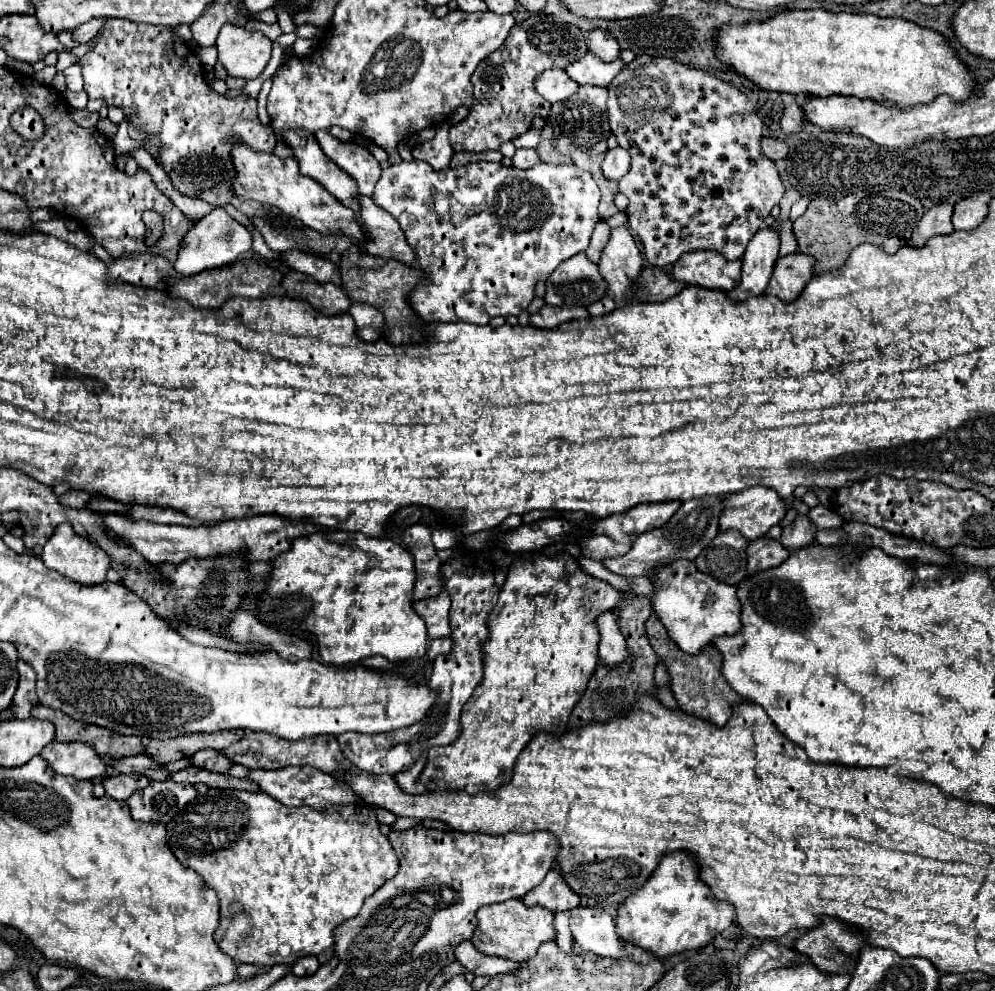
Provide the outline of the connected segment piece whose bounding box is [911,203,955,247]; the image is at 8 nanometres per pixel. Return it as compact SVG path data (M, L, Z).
M941 203L931 207L923 219L917 223L913 235L911 235L911 245L915 247L923 247L923 243L927 243L927 239L935 237L935 235L949 235L953 233L953 225L951 225L951 213L953 213L953 205L949 203Z

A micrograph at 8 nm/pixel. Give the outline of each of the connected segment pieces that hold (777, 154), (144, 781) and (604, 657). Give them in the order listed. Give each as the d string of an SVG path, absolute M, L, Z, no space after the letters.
M763 137L761 147L763 147L763 153L773 161L779 161L779 159L787 157L787 153L789 153L789 145L785 141L771 139L771 137Z
M111 775L111 777L105 777L101 781L101 785L105 787L107 795L117 799L117 801L125 801L129 799L135 791L139 789L145 789L149 785L149 779L145 775Z
M607 611L597 619L597 623L599 623L599 633L601 633L601 641L599 641L601 663L605 665L623 663L629 657L629 653L627 653L625 637L619 631L617 615L613 611Z

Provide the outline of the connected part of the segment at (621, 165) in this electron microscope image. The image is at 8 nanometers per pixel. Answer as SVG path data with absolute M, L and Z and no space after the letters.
M615 147L607 153L607 157L603 161L603 173L607 179L619 181L629 171L629 163L631 163L629 153L623 147Z

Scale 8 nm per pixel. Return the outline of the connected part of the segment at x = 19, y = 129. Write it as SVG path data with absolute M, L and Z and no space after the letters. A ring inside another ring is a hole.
M31 107L15 111L11 117L11 127L23 139L39 139L39 135L43 135L43 121L35 111L31 111Z

